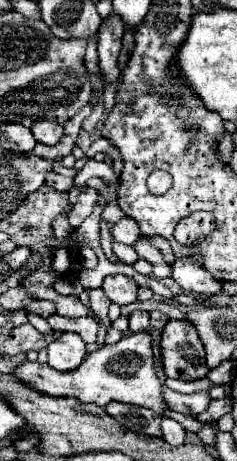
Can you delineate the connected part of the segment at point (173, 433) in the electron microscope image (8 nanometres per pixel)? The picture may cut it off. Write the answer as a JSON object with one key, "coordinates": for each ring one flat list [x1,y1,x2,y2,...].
{"coordinates":[[170,417,162,419,162,433,164,433,162,439,168,441,170,445,182,445,184,439,186,439,186,429,178,421,174,421]]}

